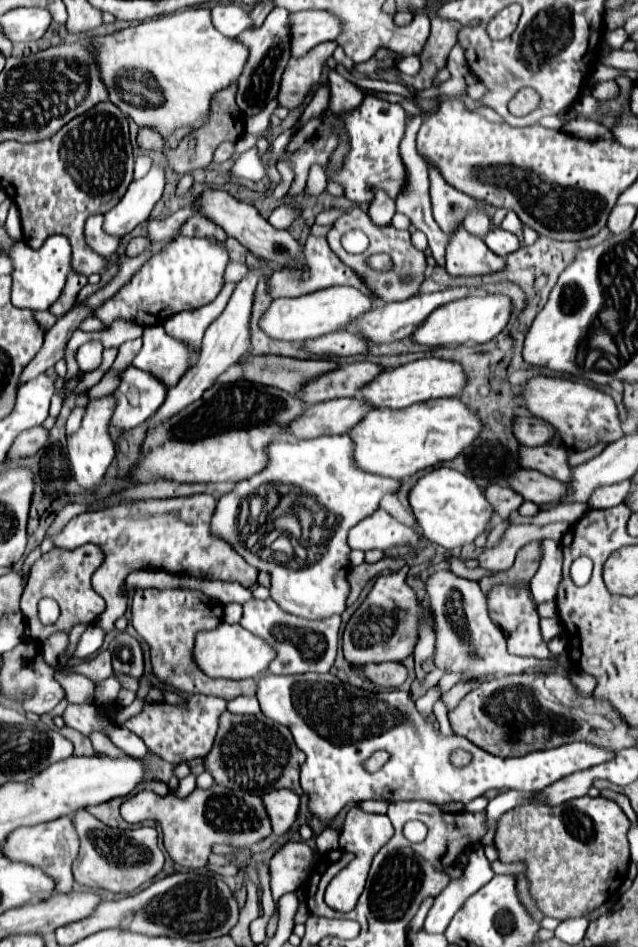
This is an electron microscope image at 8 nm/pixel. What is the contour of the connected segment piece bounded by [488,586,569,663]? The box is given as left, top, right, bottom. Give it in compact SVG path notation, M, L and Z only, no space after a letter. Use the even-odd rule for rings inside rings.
M496 586L492 588L492 592L488 594L488 612L492 622L502 628L502 634L506 636L508 642L508 652L516 654L516 656L534 656L540 660L548 660L548 658L559 660L562 663L569 661L568 654L564 653L562 656L554 656L548 646L544 644L542 636L540 636L540 616L534 610L534 604L528 596L528 586L526 588L512 588L512 586Z

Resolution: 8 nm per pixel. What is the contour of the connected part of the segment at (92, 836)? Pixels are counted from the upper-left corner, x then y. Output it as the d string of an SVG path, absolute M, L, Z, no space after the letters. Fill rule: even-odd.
M88 810L72 814L72 824L80 838L80 854L72 864L72 872L74 880L86 888L104 888L126 894L152 880L164 866L164 854L158 848L156 828L114 830L96 820Z

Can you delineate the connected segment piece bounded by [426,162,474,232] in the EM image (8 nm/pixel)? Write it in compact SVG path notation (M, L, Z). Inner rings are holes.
M426 162L426 164L428 164L428 174L430 174L430 198L432 198L436 222L440 224L442 230L452 232L452 228L456 228L456 224L462 224L464 212L474 208L474 198L452 188L440 176L440 170L434 164L430 164L430 162Z

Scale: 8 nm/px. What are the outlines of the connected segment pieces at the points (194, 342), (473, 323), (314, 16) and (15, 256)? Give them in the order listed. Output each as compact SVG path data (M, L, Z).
M226 284L224 292L220 292L220 296L212 304L206 304L204 308L196 308L192 312L180 312L180 314L168 318L168 322L164 322L168 336L188 344L198 354L202 348L202 338L204 338L206 328L212 324L212 320L216 320L222 314L222 310L232 294L232 288L234 288L234 284Z
M484 294L484 296L466 296L464 300L446 304L432 312L432 318L412 334L412 340L424 346L460 346L460 344L484 344L496 338L508 324L512 314L512 300L504 294Z
M306 10L292 14L292 56L304 56L314 46L338 40L342 34L342 20L324 10Z
M62 234L50 236L40 250L32 250L28 248L28 244L24 244L24 240L20 240L10 250L10 258L14 262L12 304L20 308L40 310L40 306L52 306L56 298L62 296L68 274L72 272L72 246L66 236Z

